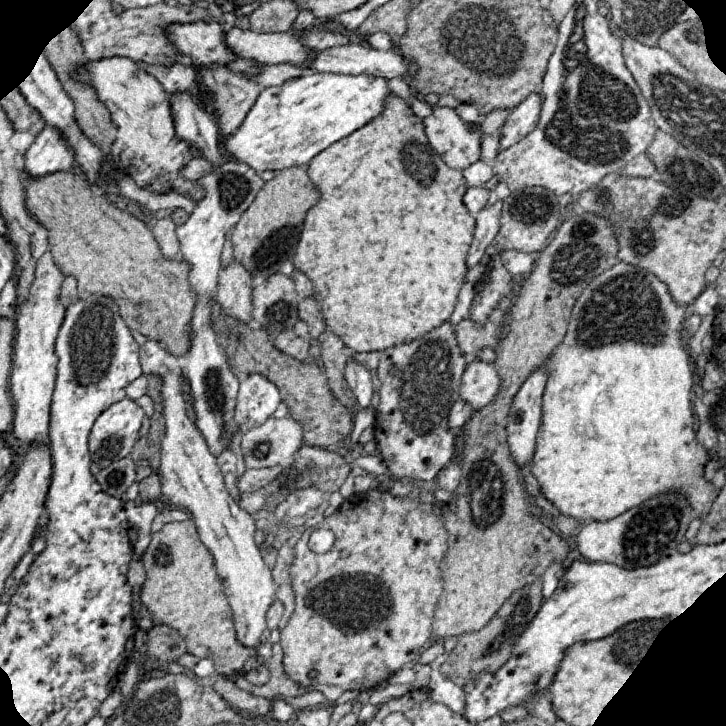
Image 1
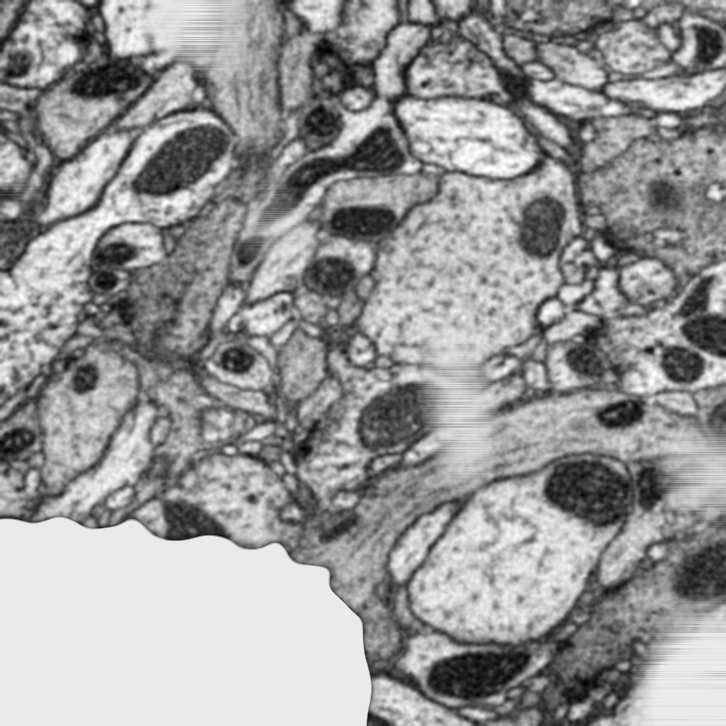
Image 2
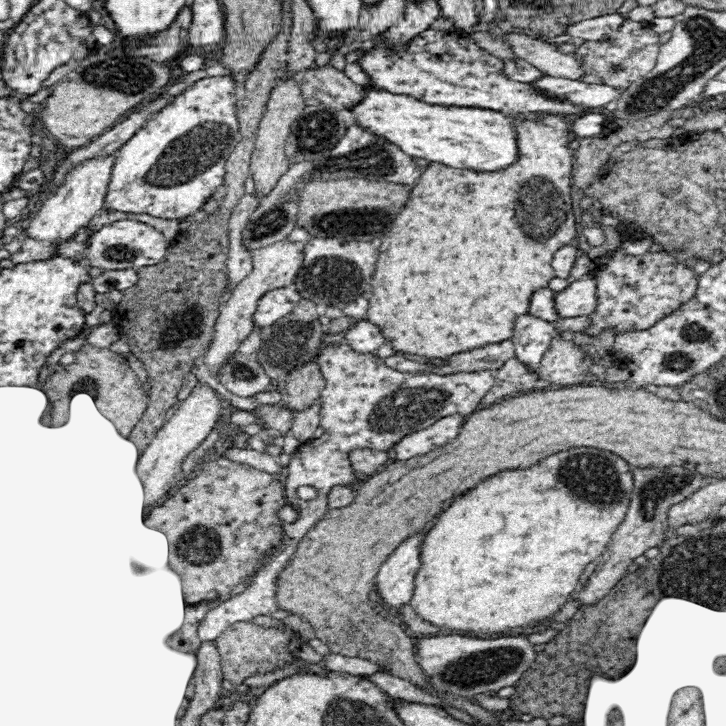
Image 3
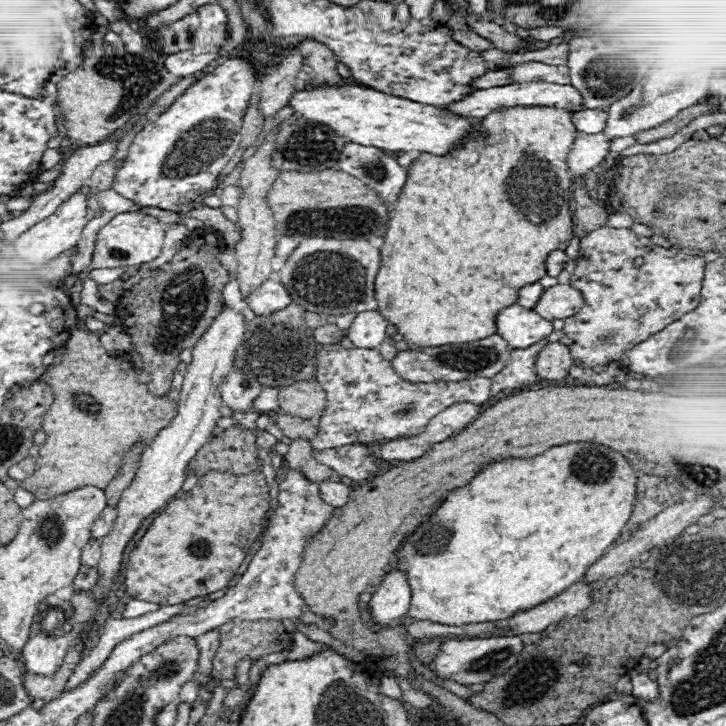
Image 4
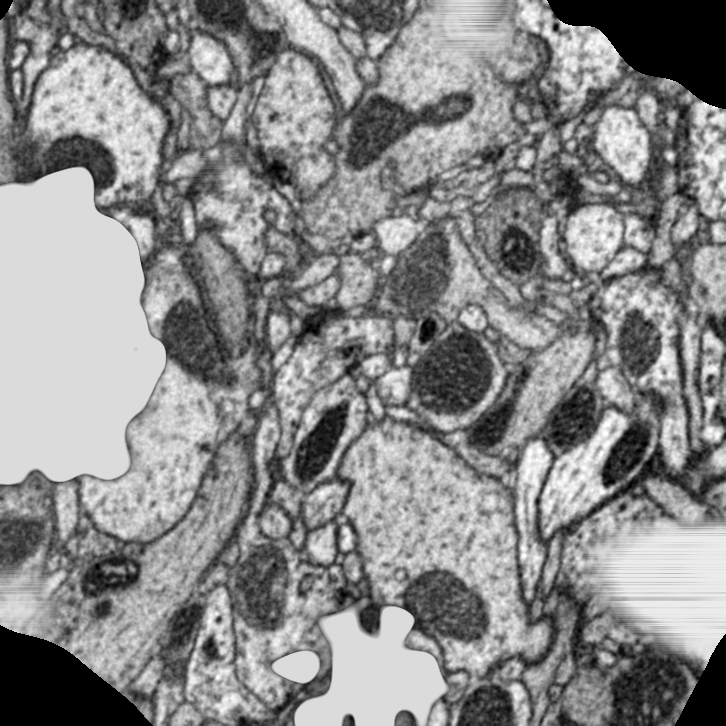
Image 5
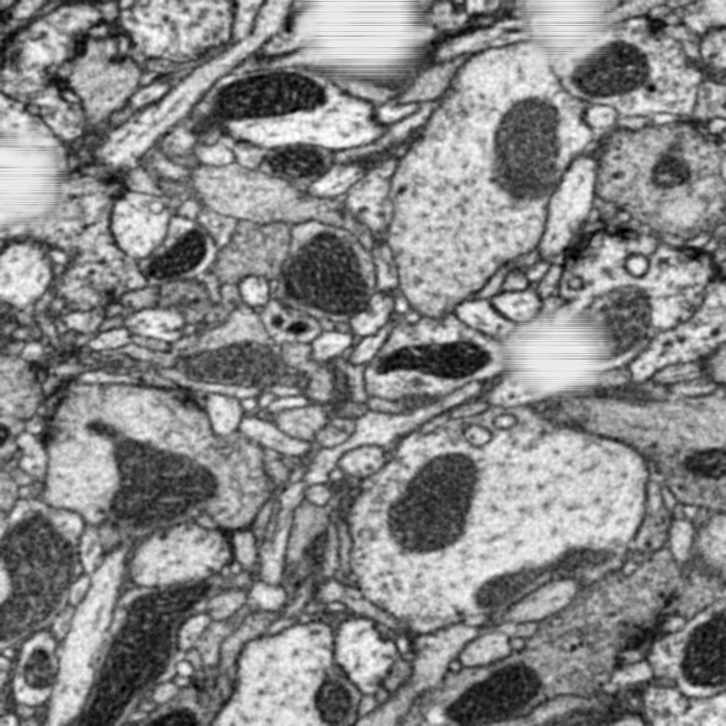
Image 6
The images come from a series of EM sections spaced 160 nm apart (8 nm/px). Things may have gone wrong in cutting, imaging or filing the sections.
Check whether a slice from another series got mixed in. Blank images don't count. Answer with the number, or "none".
none

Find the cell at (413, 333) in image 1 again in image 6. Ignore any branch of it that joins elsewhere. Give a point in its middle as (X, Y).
(474, 191)

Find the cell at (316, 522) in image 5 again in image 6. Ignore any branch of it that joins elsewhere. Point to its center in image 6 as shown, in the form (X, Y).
(481, 315)

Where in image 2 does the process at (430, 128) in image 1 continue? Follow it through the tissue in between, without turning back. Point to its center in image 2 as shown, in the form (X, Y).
(577, 257)

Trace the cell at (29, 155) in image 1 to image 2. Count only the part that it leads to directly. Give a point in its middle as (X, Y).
(318, 0)

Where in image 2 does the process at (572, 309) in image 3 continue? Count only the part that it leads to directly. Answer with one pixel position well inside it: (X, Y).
(606, 297)

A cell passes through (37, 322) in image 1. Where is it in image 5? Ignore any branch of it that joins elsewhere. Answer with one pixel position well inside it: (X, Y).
(623, 142)

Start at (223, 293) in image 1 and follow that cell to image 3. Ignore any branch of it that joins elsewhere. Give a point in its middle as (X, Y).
(275, 266)

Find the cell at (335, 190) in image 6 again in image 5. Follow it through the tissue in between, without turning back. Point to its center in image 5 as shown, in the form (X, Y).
(535, 460)

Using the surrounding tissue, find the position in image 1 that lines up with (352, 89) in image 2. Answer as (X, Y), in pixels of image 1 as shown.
(168, 170)

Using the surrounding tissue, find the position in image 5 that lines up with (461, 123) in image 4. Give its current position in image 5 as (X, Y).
(518, 571)

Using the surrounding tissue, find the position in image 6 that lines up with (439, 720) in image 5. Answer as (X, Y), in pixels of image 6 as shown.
(629, 113)

